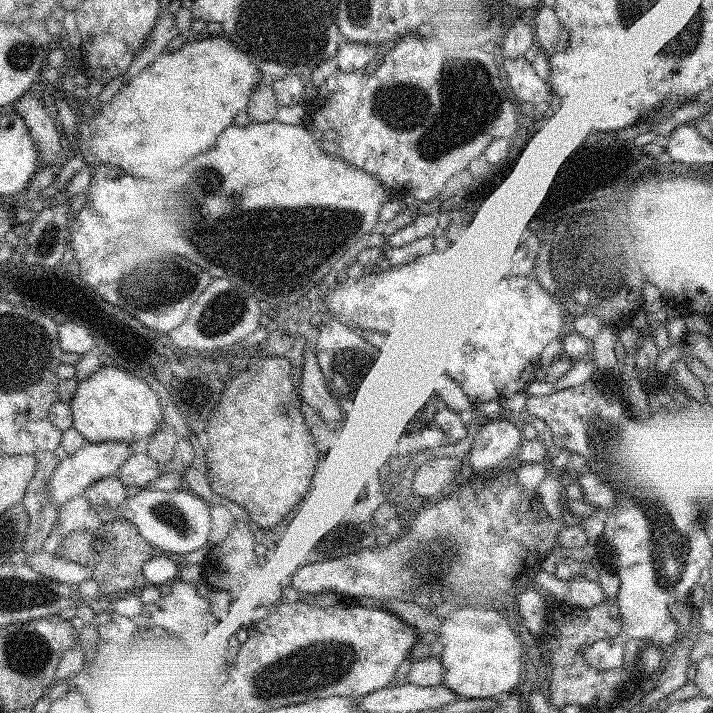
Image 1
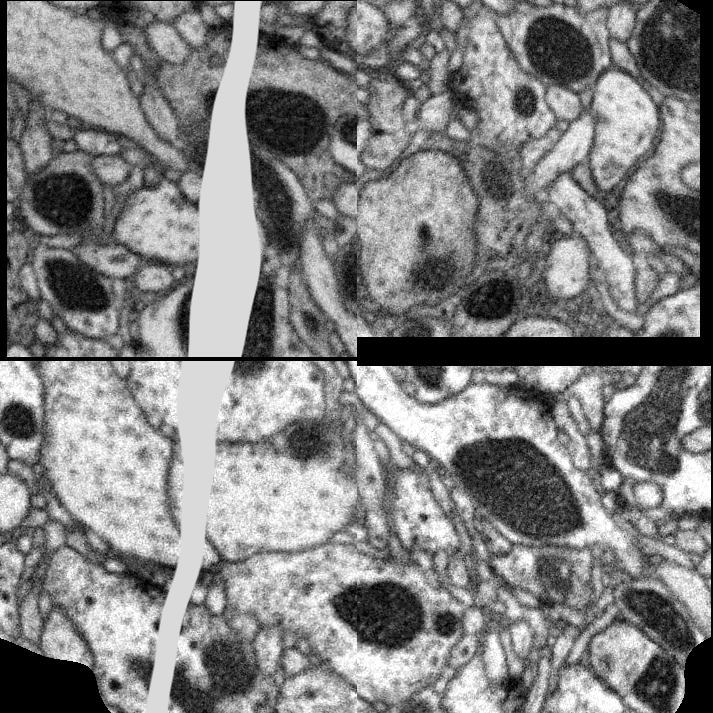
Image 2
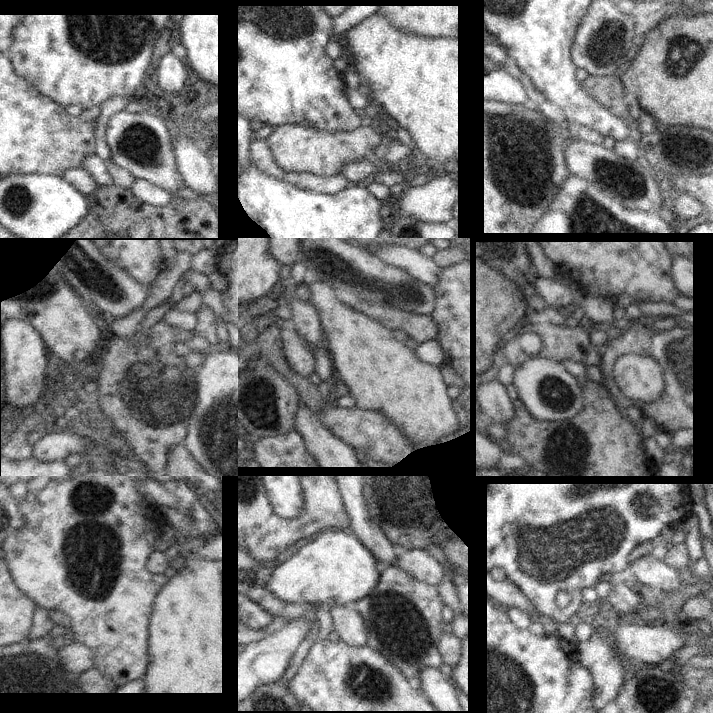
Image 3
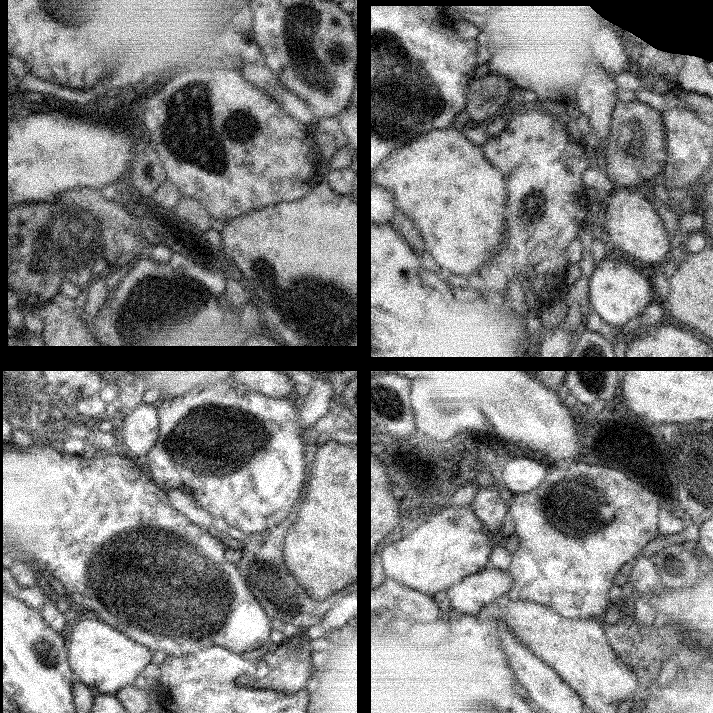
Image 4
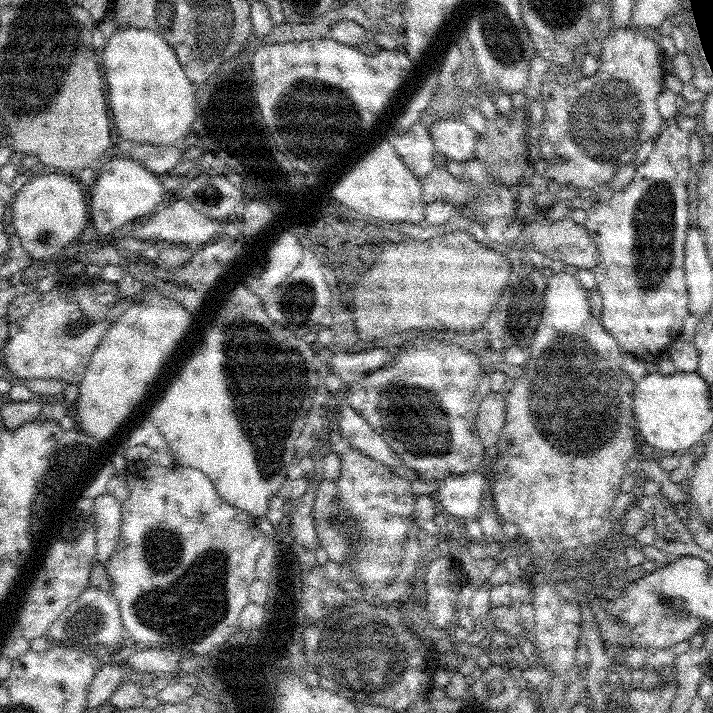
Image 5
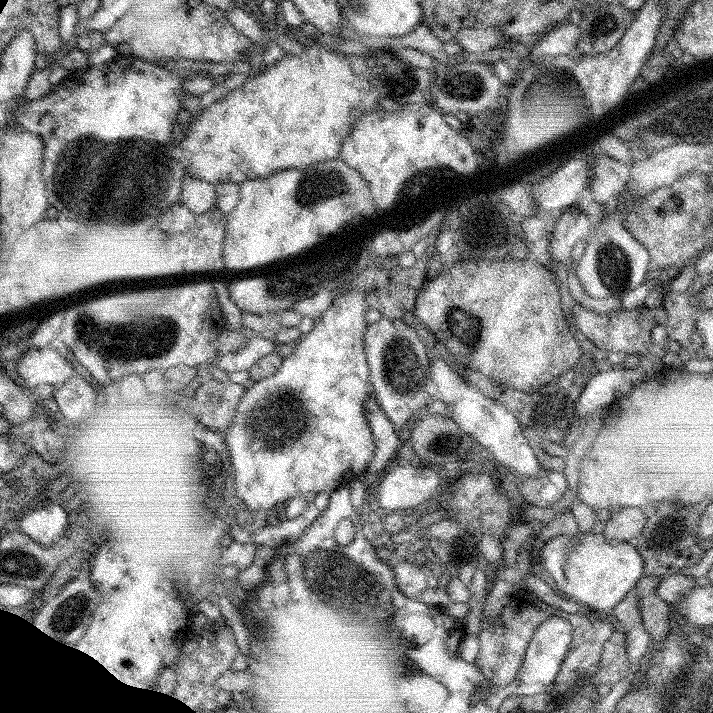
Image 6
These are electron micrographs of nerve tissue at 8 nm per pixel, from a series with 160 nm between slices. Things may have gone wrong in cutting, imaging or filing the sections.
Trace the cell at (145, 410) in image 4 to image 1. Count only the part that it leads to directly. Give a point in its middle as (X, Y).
(499, 439)

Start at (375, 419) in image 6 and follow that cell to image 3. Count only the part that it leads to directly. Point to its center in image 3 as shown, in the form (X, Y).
(600, 655)

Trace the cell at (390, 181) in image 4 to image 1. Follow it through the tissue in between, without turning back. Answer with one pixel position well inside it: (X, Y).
(172, 112)

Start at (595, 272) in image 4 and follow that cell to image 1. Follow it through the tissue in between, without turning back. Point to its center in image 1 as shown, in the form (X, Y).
(2, 160)

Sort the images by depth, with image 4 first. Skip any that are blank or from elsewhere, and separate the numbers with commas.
4, 5, 1, 6, 3, 2

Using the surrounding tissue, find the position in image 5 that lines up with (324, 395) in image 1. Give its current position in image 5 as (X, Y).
(413, 370)

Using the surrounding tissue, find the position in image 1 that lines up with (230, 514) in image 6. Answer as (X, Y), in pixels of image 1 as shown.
(585, 303)

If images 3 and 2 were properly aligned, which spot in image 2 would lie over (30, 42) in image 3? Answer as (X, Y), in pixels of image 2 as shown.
(225, 426)

